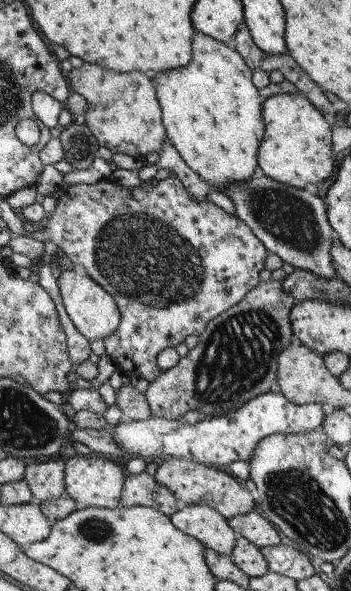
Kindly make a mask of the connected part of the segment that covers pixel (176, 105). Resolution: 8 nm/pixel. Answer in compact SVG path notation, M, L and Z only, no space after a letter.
M195 31L191 50L193 58L185 68L159 72L157 76L153 76L157 101L170 144L177 148L185 164L211 186L212 191L223 193L231 184L251 180L259 166L257 154L265 136L265 124L262 120L263 101L260 99L260 91L253 84L252 71L231 44L226 45Z

